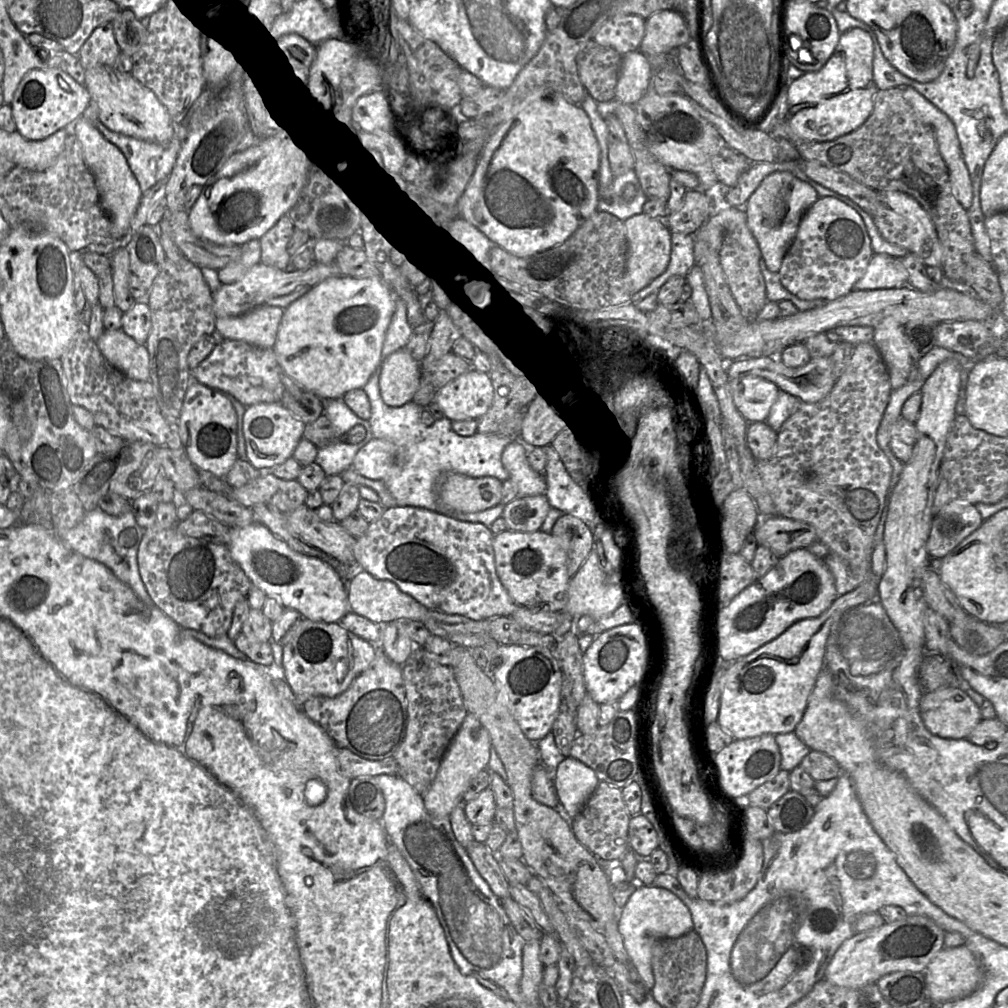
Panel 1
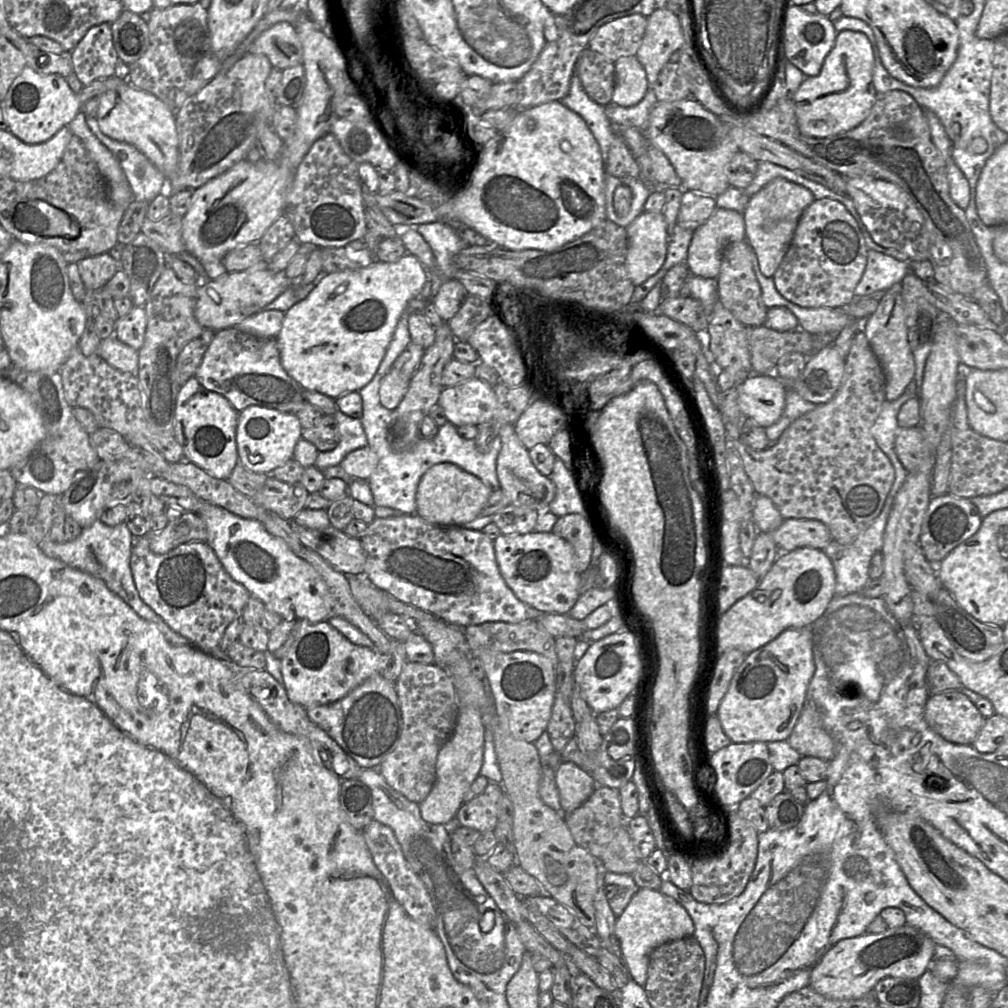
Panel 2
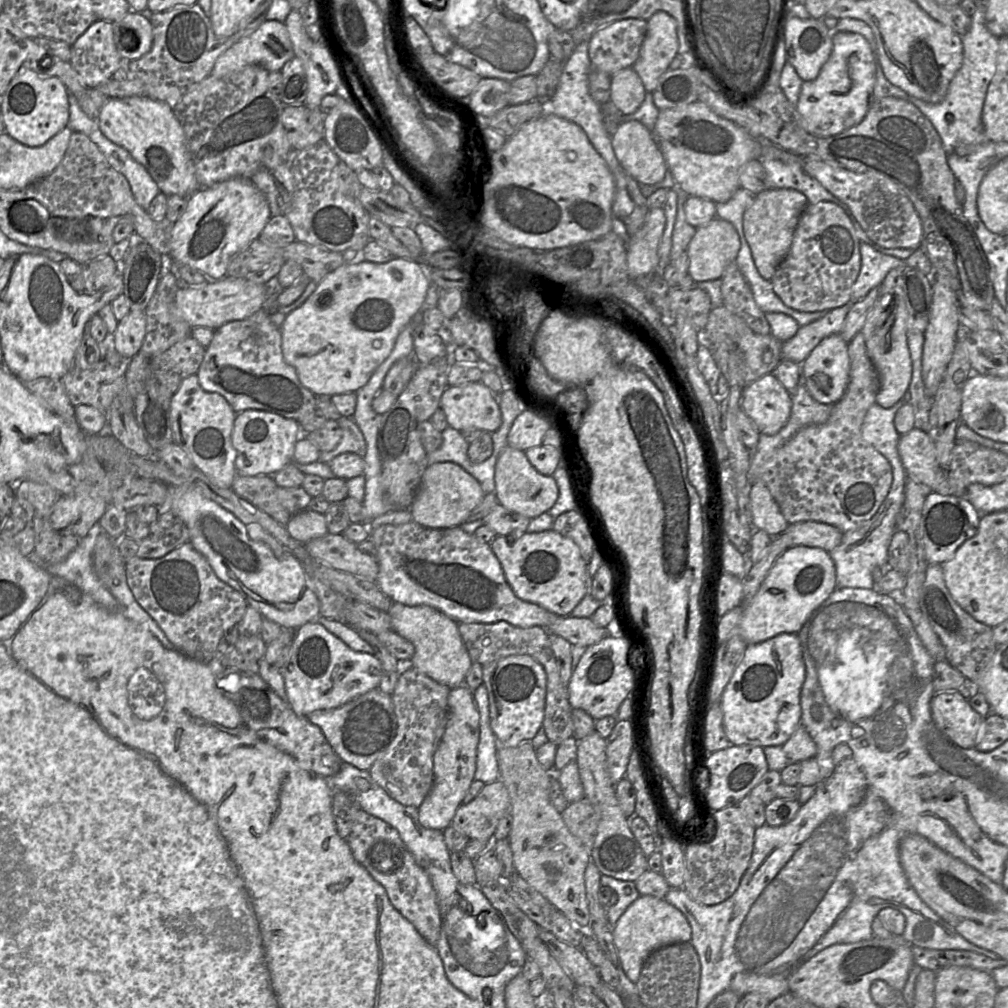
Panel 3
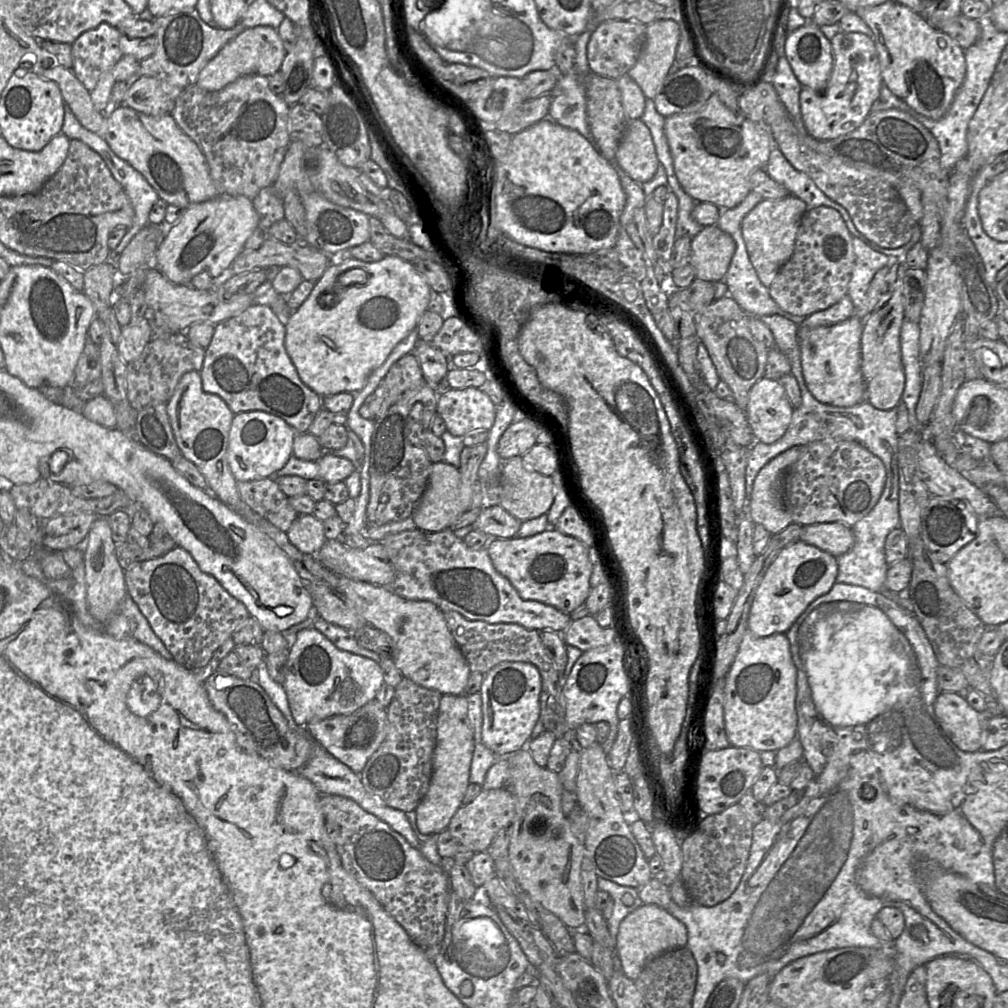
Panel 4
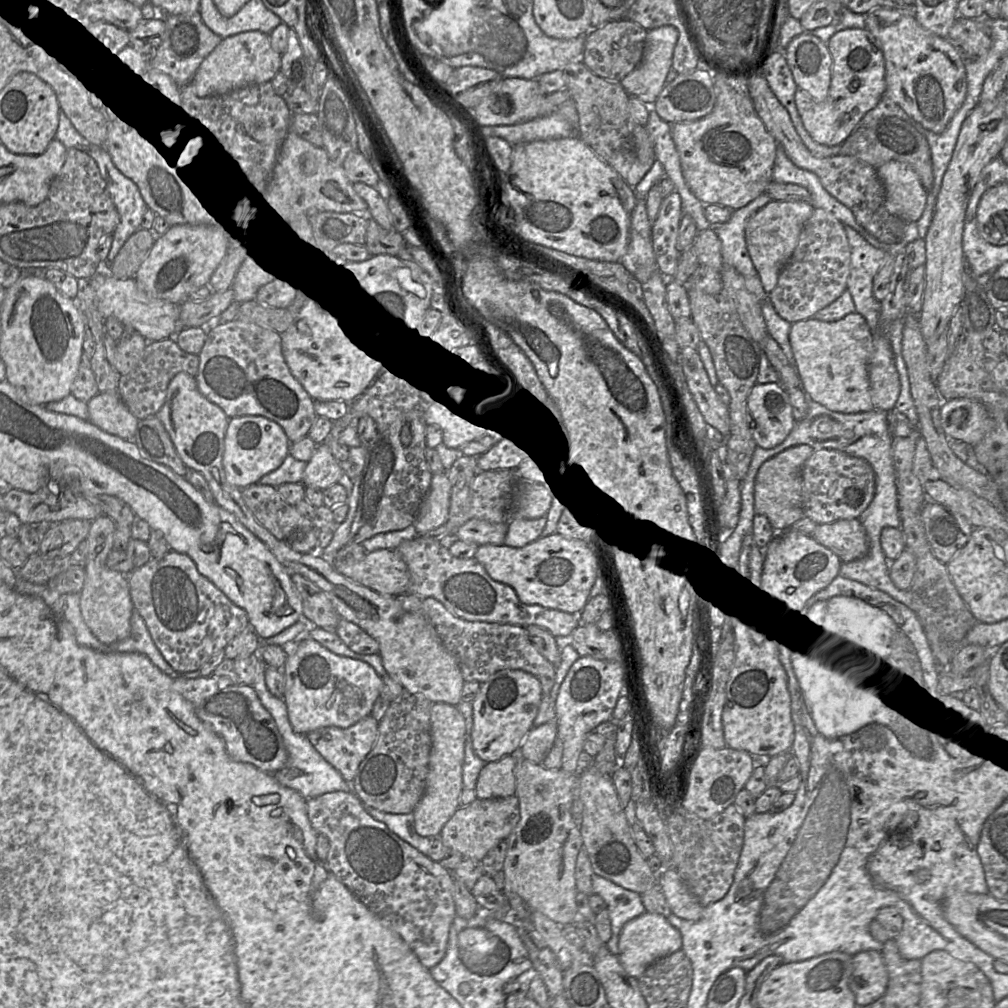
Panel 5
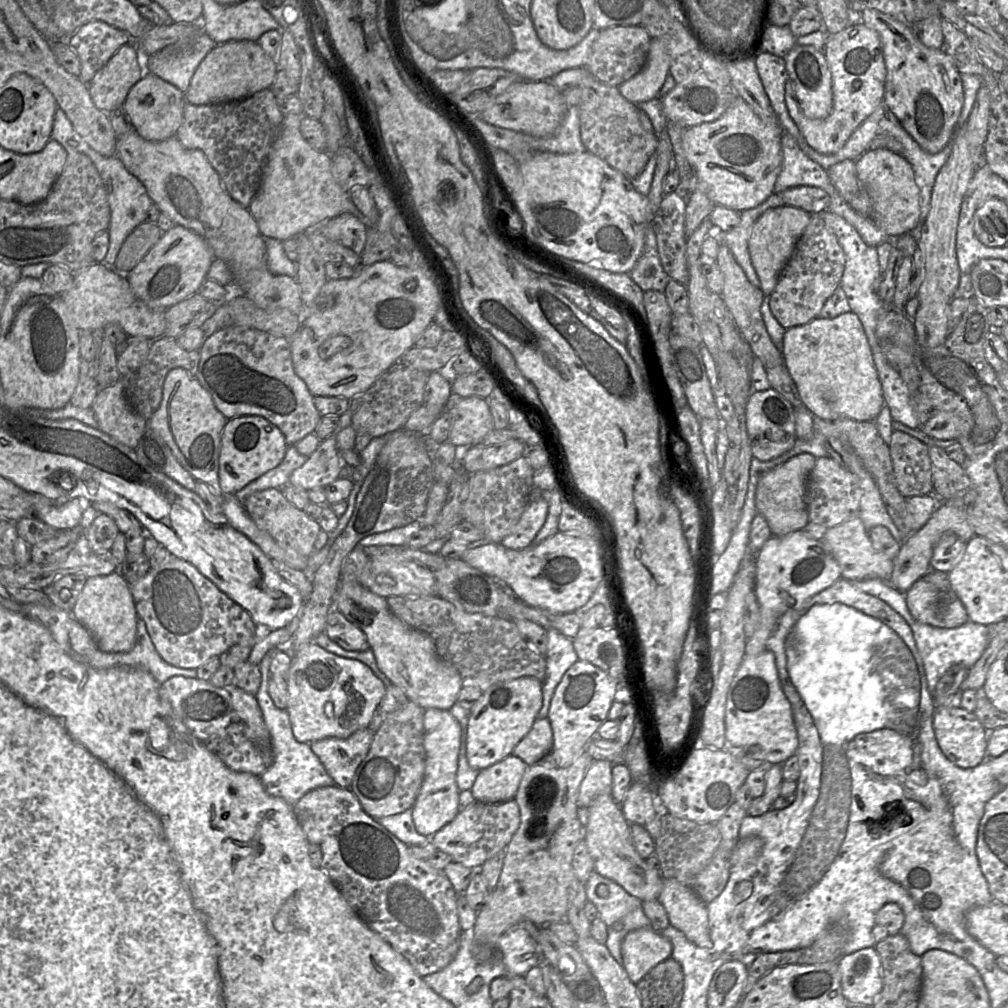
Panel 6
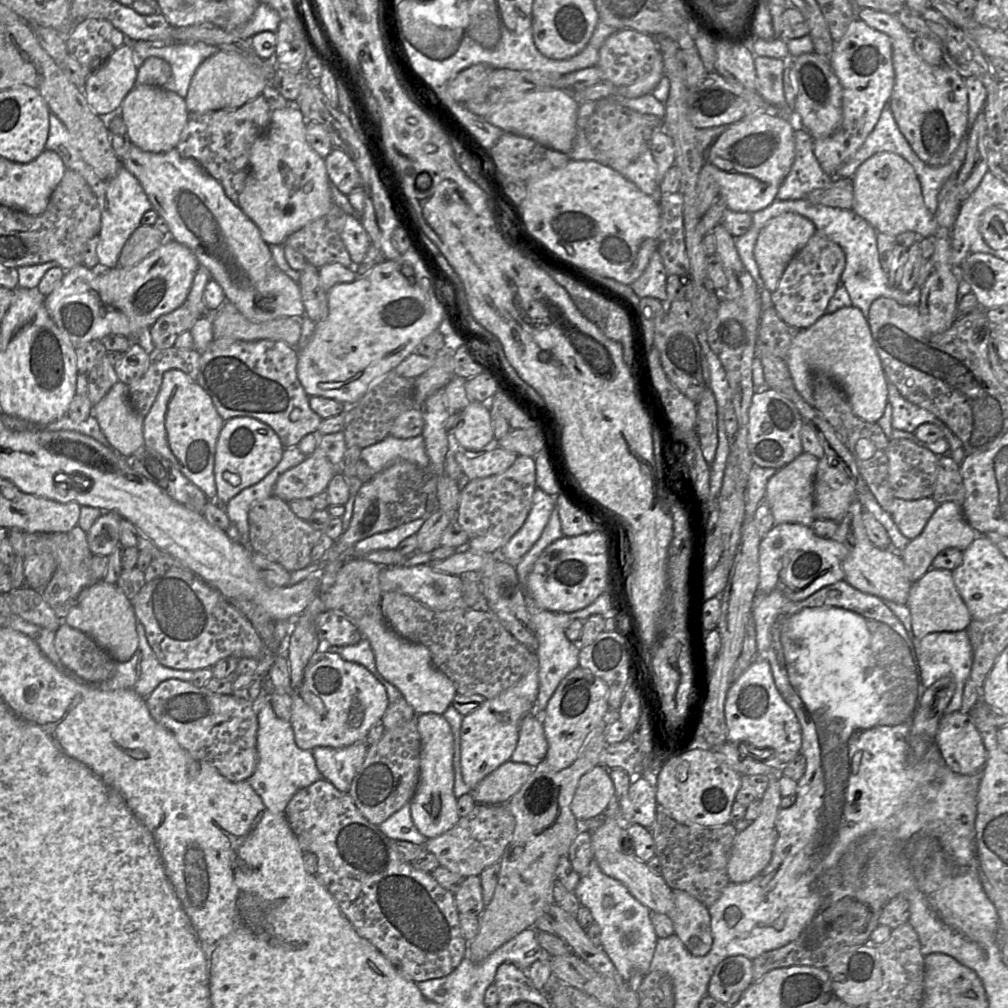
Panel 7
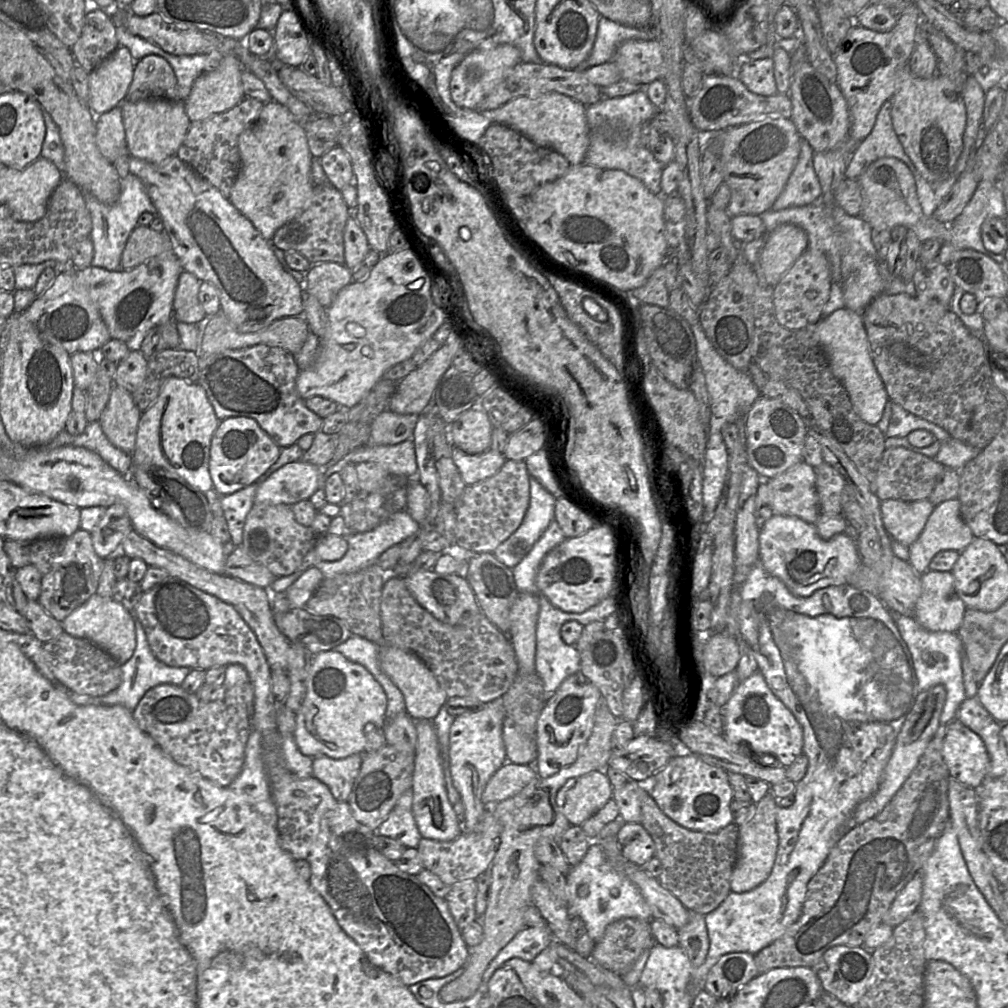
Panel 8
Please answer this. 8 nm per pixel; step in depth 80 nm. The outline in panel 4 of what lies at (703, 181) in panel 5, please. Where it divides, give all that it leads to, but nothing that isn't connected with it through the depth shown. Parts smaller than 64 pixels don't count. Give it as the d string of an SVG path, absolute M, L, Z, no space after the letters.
M716 94L697 112L666 117L664 132L681 187L696 202L709 202L720 209L733 208L745 199L752 191L751 174L765 168L775 147L768 128L731 110Z

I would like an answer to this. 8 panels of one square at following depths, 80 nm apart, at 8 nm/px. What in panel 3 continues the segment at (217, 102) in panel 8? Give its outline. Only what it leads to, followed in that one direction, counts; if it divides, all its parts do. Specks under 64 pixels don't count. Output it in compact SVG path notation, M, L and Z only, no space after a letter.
M266 20L255 32L241 38L223 52L217 58L209 76L221 78L247 65L260 65L269 72L281 71L285 63L294 57L295 51L285 23Z

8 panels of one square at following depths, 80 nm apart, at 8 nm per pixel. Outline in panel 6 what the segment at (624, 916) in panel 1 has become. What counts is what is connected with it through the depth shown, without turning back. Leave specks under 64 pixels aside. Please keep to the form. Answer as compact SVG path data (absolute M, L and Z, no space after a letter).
M650 927L629 932L621 944L623 966L634 984L671 953L671 942Z

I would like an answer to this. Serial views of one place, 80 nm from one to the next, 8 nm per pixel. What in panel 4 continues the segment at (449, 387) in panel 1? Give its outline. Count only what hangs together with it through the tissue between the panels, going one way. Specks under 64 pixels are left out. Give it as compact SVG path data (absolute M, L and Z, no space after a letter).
M441 387L436 413L443 418L448 432L463 437L475 430L490 430L496 407L479 388Z

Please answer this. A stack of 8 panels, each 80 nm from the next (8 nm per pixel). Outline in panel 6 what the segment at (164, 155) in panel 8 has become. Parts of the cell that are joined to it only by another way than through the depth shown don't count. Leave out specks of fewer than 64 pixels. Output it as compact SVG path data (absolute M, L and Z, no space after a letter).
M145 73L130 89L125 102L124 110L132 128L144 139L162 141L176 136L183 121L185 93L173 84L152 73Z

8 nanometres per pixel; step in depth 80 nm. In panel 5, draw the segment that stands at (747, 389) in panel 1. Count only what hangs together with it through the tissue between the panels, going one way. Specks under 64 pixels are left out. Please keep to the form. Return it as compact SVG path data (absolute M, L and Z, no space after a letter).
M777 382L756 383L749 393L747 410L753 439L764 449L781 444L795 425L788 393Z

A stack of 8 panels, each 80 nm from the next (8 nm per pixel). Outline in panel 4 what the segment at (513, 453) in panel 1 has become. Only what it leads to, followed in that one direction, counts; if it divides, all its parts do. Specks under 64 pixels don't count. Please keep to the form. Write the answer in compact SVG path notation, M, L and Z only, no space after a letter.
M522 456L507 460L500 465L500 505L520 521L535 519L546 514L555 498L555 487L551 476L542 475L525 468Z

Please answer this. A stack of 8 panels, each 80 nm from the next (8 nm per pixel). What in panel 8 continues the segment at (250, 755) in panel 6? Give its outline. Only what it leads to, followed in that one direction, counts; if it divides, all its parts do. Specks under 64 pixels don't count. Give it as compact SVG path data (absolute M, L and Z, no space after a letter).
M166 683L148 690L132 714L139 727L175 762L211 782L228 787L241 772L246 744L253 730L252 718L244 708L229 706L223 700L203 701L195 693L183 690L180 685Z

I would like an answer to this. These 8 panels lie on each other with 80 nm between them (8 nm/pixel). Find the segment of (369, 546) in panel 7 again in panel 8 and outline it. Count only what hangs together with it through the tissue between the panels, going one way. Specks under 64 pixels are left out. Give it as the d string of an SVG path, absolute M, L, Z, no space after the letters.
M405 510L398 511L391 514L386 520L371 531L347 536L348 549L346 554L340 560L333 562L319 561L315 567L322 572L324 578L332 578L339 574L355 573L366 569L371 565L374 565L377 559L389 548L404 542L416 534L420 527L421 526L414 521Z

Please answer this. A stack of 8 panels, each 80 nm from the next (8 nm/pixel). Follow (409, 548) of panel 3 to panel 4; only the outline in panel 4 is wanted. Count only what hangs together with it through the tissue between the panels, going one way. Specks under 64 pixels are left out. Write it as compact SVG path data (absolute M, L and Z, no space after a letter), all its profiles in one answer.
M416 528L389 534L381 544L397 572L388 588L406 600L428 601L442 611L455 611L469 620L514 623L537 631L563 632L572 622L570 614L553 606L522 599L510 581L495 569L487 549L470 549L452 529L431 533Z

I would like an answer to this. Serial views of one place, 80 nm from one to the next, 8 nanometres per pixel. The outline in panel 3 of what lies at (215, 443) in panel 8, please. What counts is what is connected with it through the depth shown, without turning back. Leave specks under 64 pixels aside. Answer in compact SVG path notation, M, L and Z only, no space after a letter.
M247 409L236 414L232 445L236 450L235 468L244 476L273 475L293 461L297 440L304 434L300 424L278 414Z

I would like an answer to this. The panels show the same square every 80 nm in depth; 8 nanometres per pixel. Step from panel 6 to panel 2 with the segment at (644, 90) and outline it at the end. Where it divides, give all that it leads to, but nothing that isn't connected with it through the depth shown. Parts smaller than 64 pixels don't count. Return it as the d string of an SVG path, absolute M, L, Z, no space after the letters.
M656 9L647 17L645 32L636 52L647 81L652 86L671 55L685 45L678 17L667 9Z

